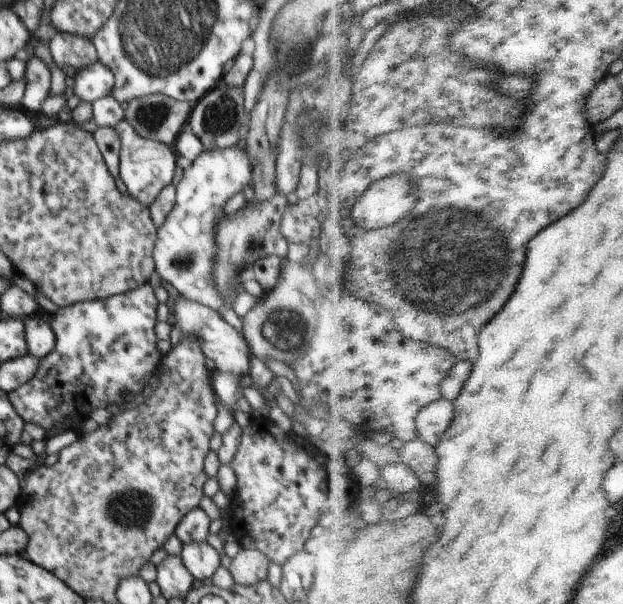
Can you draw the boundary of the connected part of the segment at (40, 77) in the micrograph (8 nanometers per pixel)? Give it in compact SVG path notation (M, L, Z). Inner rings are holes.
M33 54L27 56L25 63L26 90L24 90L21 105L38 113L41 112L42 102L50 95L52 72L41 58Z

